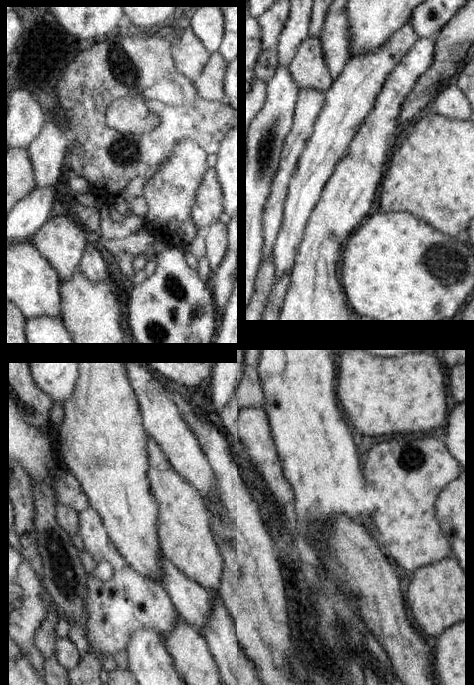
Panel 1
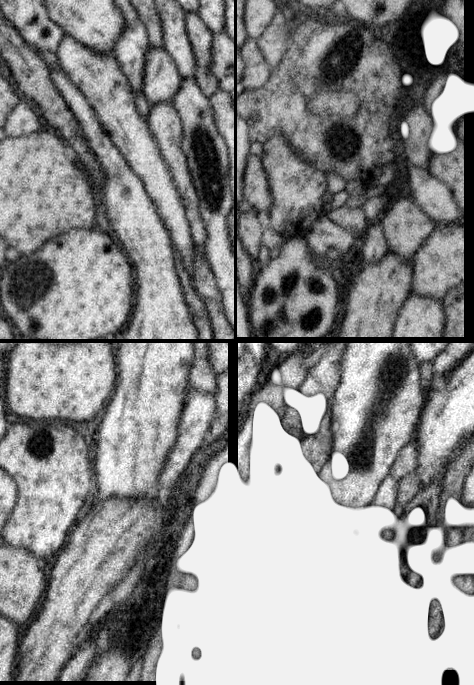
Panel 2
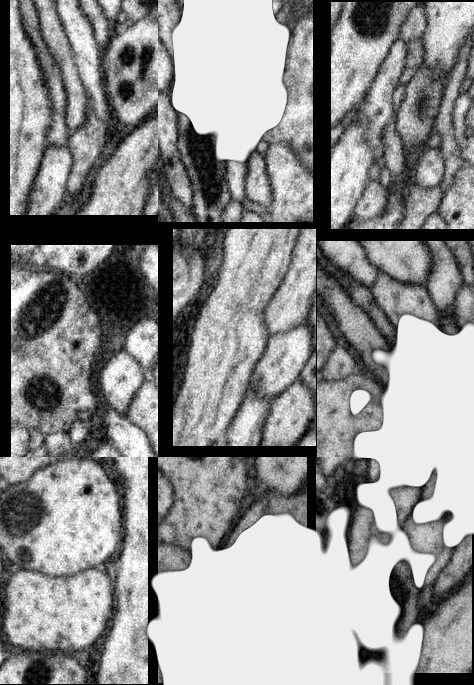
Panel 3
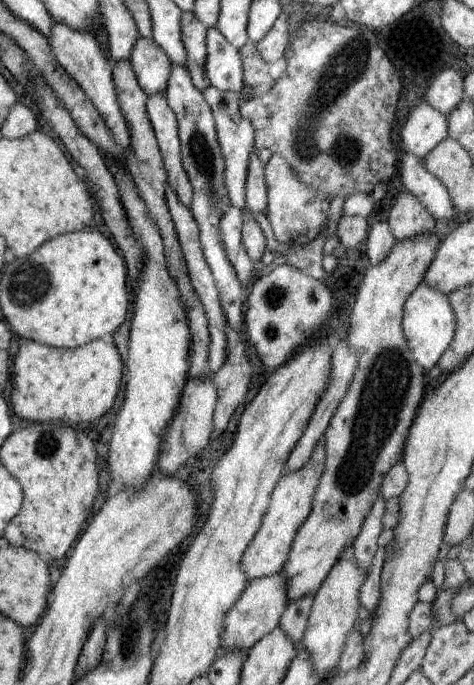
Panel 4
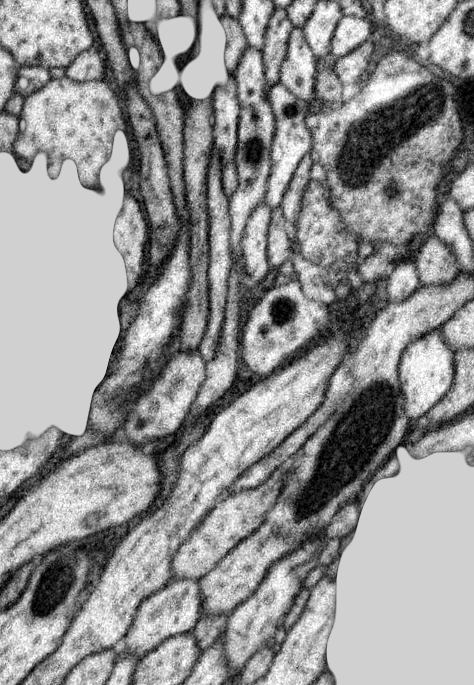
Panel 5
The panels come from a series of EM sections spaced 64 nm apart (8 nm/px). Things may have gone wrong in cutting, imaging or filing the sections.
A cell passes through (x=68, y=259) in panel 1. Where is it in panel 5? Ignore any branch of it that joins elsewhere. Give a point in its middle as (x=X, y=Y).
(x=436, y=264)

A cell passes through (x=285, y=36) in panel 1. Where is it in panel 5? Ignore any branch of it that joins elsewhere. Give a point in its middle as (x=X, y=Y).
(x=257, y=7)

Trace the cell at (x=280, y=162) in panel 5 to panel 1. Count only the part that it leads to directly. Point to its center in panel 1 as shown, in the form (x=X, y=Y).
(x=231, y=156)

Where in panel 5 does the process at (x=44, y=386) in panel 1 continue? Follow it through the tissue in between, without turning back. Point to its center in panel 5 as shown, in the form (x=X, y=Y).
(x=427, y=368)

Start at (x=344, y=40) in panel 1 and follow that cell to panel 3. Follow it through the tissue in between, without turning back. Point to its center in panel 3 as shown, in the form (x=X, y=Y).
(x=445, y=280)

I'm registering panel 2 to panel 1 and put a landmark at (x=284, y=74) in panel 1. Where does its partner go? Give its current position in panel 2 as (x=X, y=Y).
(x=193, y=93)

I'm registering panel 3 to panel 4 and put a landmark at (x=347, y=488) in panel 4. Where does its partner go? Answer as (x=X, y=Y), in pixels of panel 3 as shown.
(x=362, y=33)

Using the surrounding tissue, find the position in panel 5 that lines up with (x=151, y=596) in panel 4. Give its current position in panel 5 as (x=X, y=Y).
(x=83, y=561)

